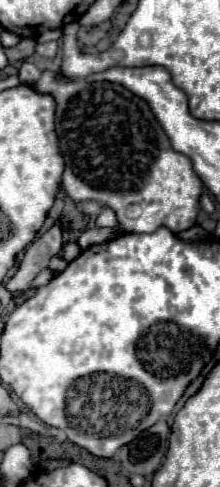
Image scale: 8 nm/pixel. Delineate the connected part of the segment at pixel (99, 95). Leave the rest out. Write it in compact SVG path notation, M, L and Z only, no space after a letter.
M44 71L34 87L56 99L56 133L66 163L62 187L64 191L68 187L72 201L100 201L116 213L118 229L128 233L154 233L158 227L180 233L196 223L204 183L194 173L192 161L172 149L168 135L144 99L118 83L84 83L82 79L62 83L50 71Z

